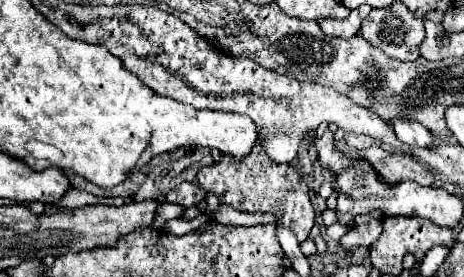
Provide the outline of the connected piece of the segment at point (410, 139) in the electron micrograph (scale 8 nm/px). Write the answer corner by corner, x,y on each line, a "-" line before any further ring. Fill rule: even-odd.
395,119
393,121
393,131
395,135
399,137
399,141
411,145
411,147
433,147
435,145
435,139
433,135
421,127
419,123
413,123
413,121
407,121
407,119

